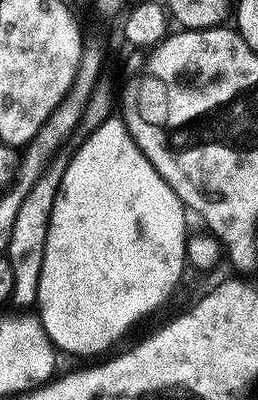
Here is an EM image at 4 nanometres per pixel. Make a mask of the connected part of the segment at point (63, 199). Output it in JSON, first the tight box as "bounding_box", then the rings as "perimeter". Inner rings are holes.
{"bounding_box":[35,119,187,357],"perimeter":[[[124,119],[103,121],[81,141],[77,153],[68,157],[51,210],[35,308],[54,349],[73,356],[100,357],[116,349],[116,344],[132,330],[133,324],[163,307],[176,290],[181,271],[187,268],[187,209],[141,153]]]}

